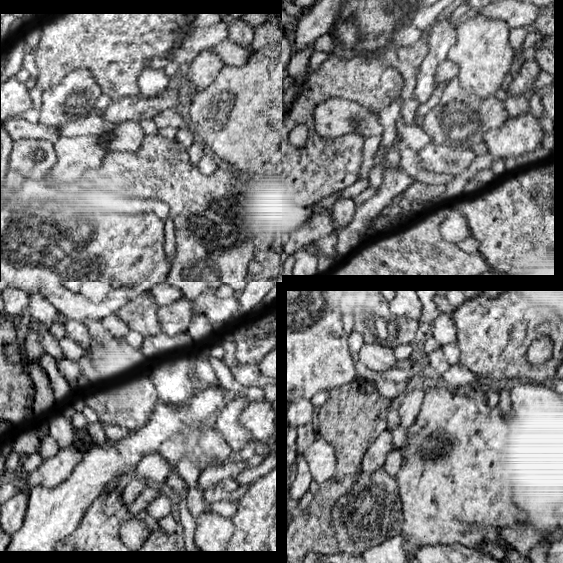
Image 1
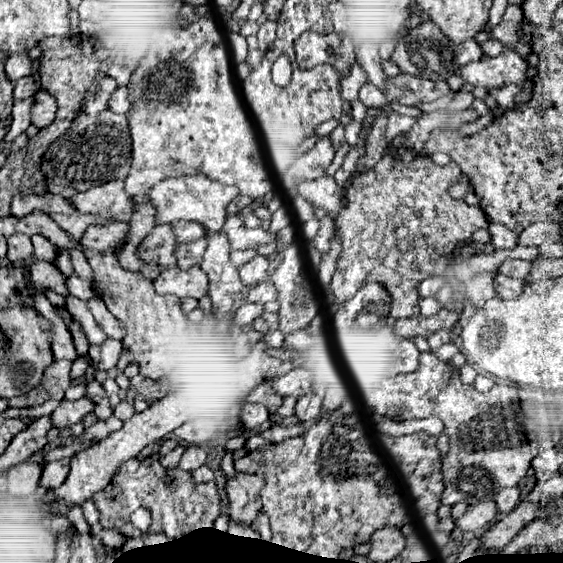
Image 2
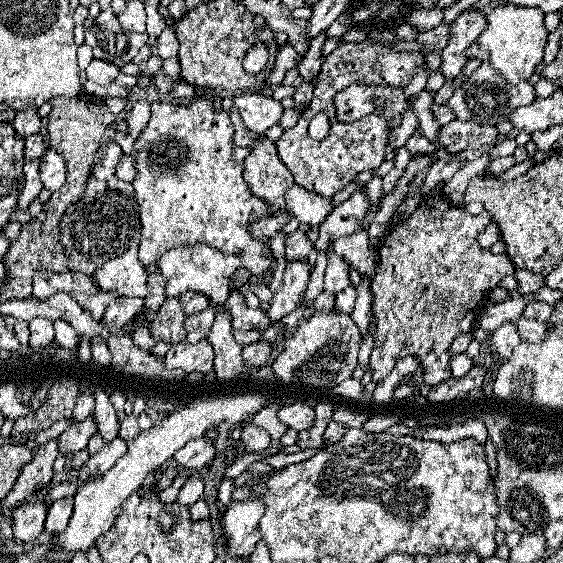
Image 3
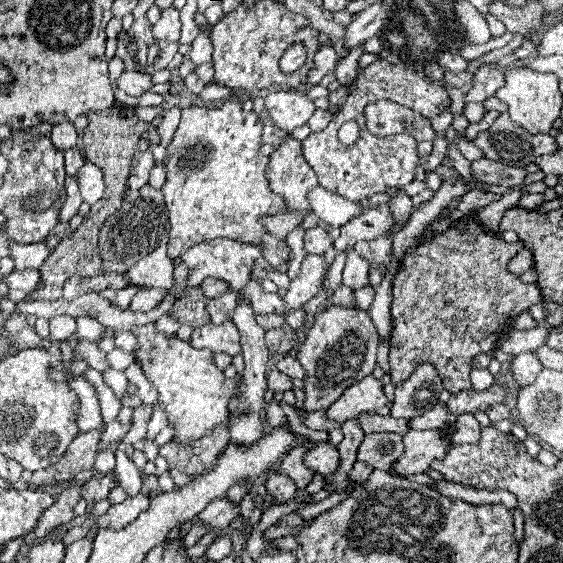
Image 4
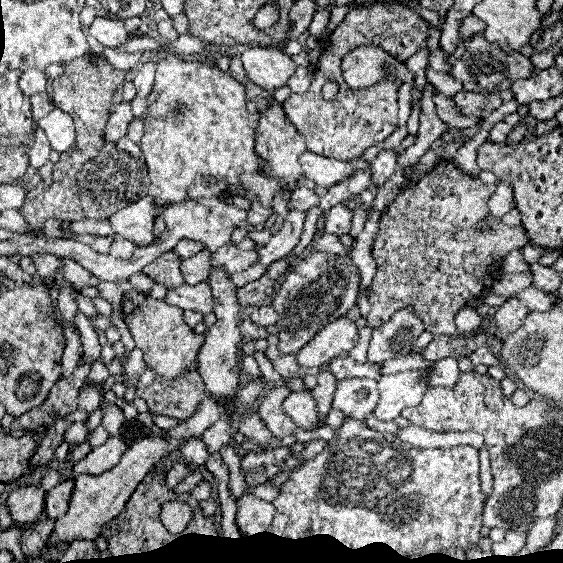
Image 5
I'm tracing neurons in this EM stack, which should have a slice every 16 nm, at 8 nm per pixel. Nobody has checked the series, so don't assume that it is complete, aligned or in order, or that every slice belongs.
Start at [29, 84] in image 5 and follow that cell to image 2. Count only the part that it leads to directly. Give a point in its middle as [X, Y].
[18, 67]

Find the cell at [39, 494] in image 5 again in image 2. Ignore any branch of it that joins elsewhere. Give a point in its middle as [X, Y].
[23, 478]

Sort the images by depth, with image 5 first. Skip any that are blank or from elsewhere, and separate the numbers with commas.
5, 1, 4, 3, 2

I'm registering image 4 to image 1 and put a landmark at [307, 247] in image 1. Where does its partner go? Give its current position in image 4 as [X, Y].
[359, 248]

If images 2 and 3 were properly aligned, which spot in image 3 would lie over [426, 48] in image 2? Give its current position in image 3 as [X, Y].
[483, 92]

